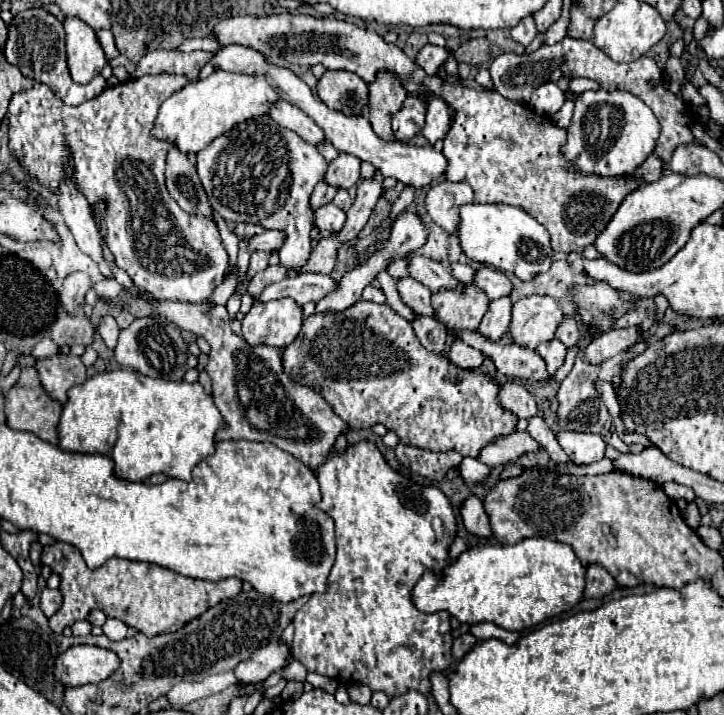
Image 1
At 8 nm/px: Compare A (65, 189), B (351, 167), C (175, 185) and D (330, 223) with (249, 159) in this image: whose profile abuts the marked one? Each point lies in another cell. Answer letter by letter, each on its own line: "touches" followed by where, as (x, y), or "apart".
A: apart
B: touches (325, 172)
C: touches (203, 186)
D: touches (313, 217)

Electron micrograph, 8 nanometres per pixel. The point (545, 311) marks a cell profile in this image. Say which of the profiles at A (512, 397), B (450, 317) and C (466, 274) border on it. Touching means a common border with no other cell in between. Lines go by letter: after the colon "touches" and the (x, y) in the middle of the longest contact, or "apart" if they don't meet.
A: apart
B: apart
C: apart

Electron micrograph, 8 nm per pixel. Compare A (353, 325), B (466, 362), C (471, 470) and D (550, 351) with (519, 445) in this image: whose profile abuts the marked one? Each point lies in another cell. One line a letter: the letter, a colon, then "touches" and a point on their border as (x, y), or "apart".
A: touches (492, 440)
B: apart
C: touches (483, 462)
D: apart

